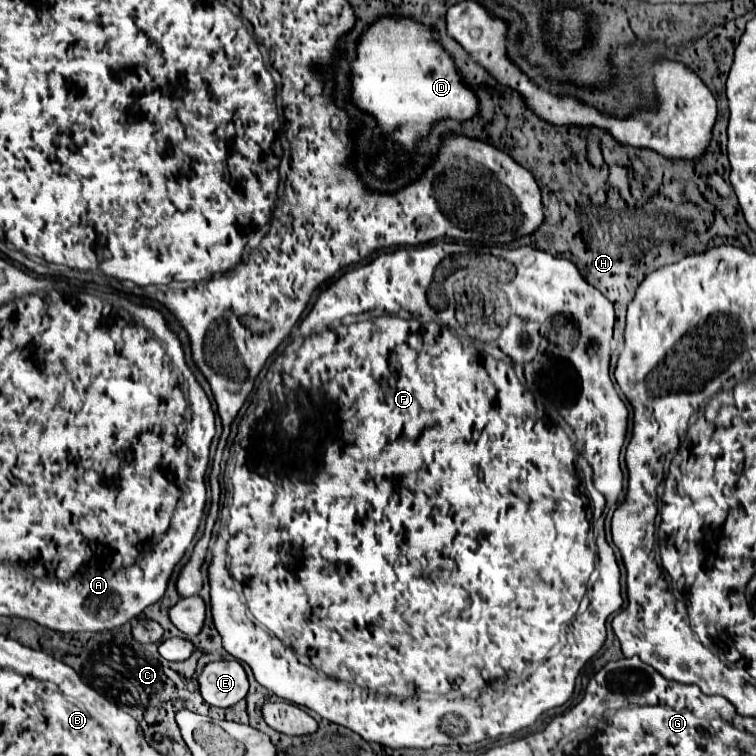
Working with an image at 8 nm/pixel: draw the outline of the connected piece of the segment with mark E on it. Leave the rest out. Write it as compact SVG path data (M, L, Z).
M237 659L209 663L199 677L199 685L203 699L215 707L233 707L249 691L247 673Z

